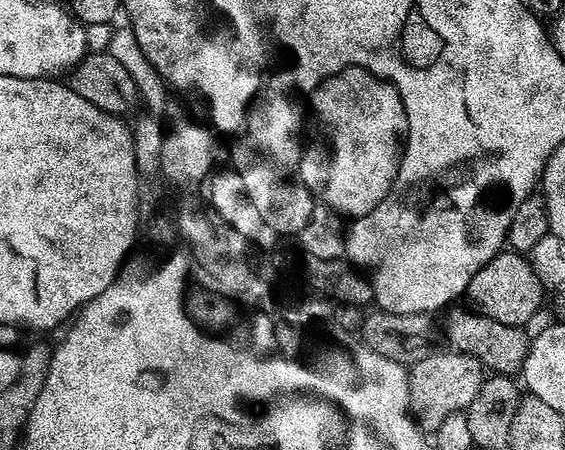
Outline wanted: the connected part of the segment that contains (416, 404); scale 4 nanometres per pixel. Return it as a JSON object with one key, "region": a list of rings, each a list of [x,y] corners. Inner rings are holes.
{"region":[[[440,349],[436,354],[411,364],[408,372],[410,409],[421,431],[435,433],[446,417],[467,412],[470,401],[478,397],[478,389],[482,389],[485,378],[486,368],[465,351]]]}

